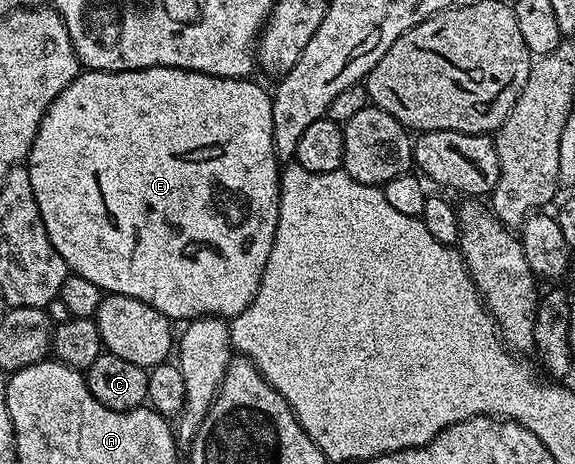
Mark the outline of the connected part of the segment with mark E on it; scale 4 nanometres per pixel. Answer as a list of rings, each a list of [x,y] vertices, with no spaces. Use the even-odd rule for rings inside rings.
[[[153,66],[143,70],[86,70],[79,73],[78,78],[72,80],[72,84],[68,84],[68,88],[64,88],[64,92],[60,92],[60,96],[56,96],[56,100],[52,100],[52,104],[44,112],[44,116],[40,120],[40,128],[36,132],[36,140],[32,144],[30,154],[24,163],[28,176],[32,180],[32,192],[36,196],[36,204],[40,208],[40,216],[44,220],[44,228],[48,232],[48,240],[54,246],[54,251],[64,259],[67,267],[73,273],[84,276],[84,280],[92,280],[92,284],[96,284],[106,294],[132,296],[152,308],[156,308],[156,312],[160,312],[165,318],[171,320],[177,320],[177,318],[189,320],[192,318],[212,317],[229,320],[240,312],[244,312],[244,308],[248,308],[248,304],[252,304],[252,300],[260,288],[260,280],[264,276],[264,268],[268,264],[268,256],[272,256],[272,244],[276,240],[276,228],[278,227],[280,163],[274,151],[274,141],[272,140],[271,97],[272,94],[269,89],[265,90],[264,87],[257,86],[254,80],[250,78],[221,78],[220,76],[201,74],[195,70],[181,70],[171,66]]]

